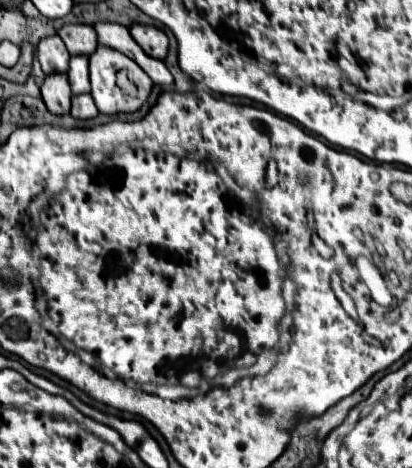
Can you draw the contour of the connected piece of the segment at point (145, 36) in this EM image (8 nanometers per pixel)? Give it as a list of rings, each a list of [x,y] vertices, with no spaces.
[[[133,24],[131,26],[131,36],[133,40],[143,48],[143,52],[151,58],[163,60],[167,56],[167,48],[169,48],[169,38],[163,30],[155,28],[155,26],[141,26],[141,24]]]

